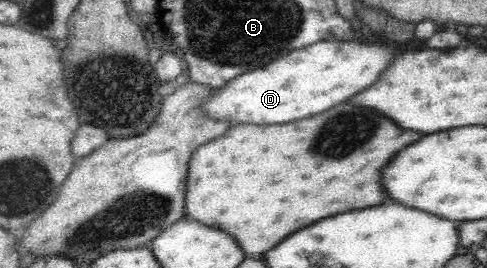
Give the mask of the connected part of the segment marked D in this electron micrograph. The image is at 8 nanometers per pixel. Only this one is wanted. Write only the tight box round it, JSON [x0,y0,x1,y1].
[205,40,397,125]

